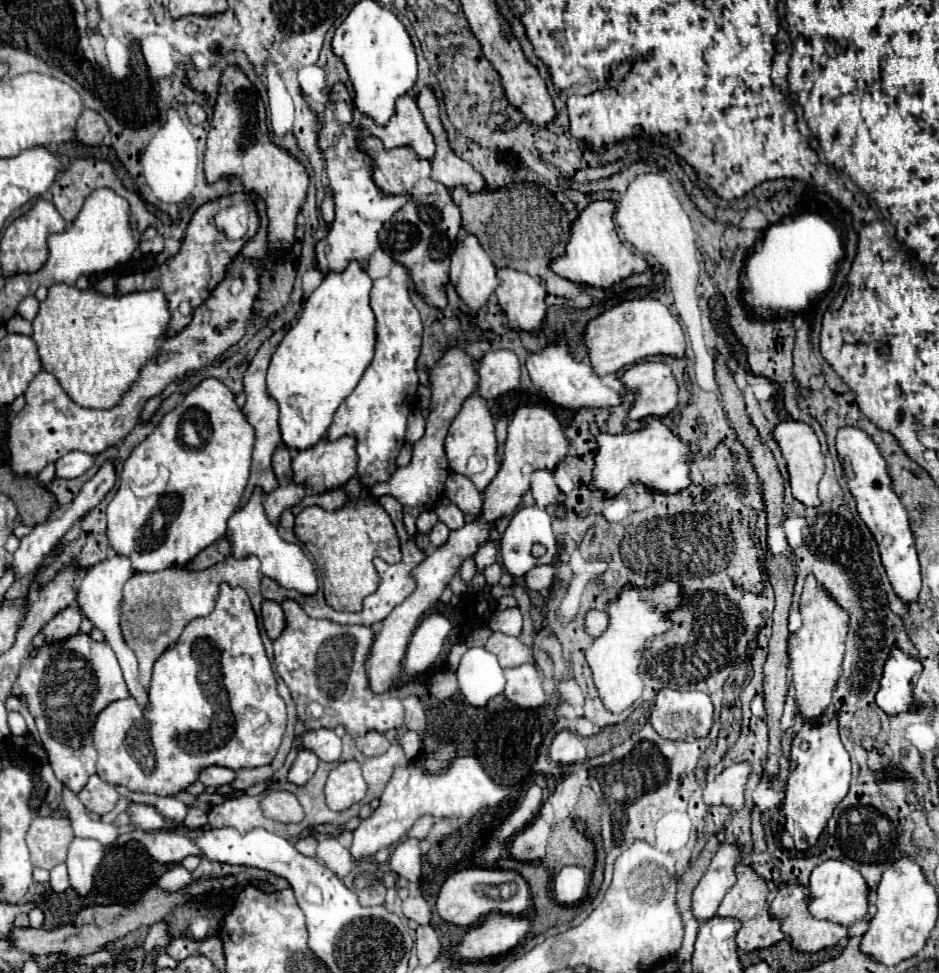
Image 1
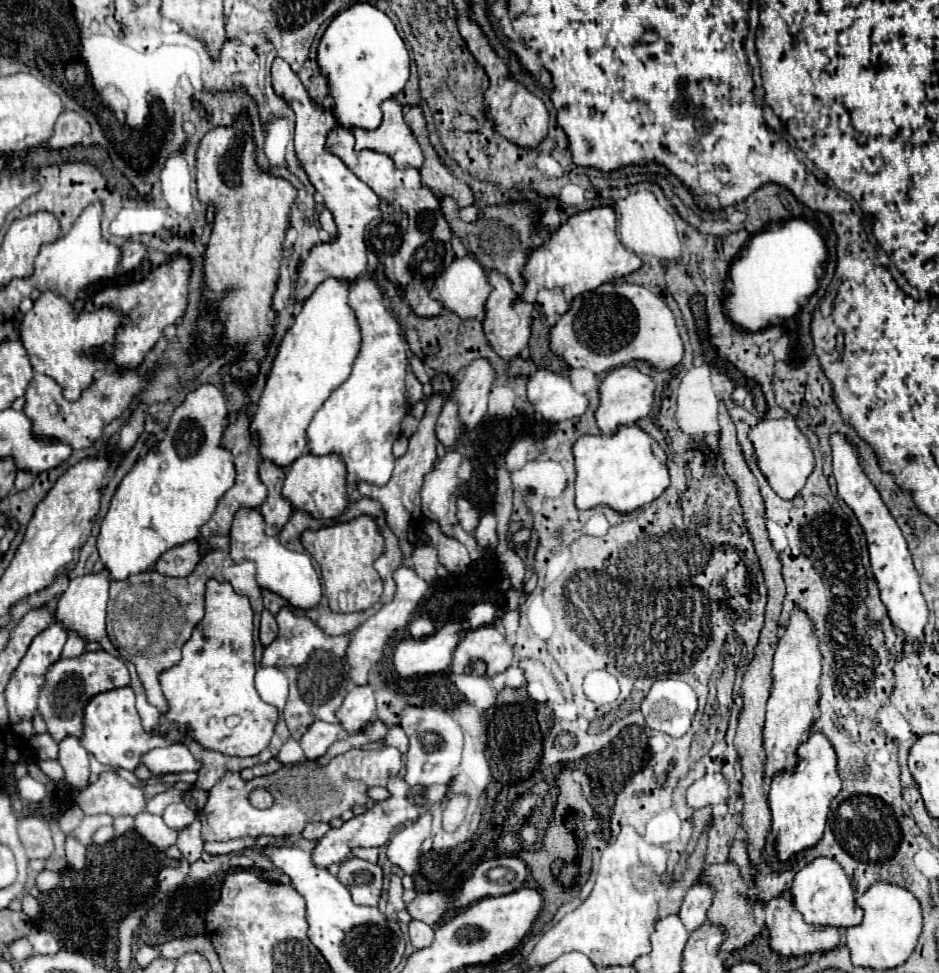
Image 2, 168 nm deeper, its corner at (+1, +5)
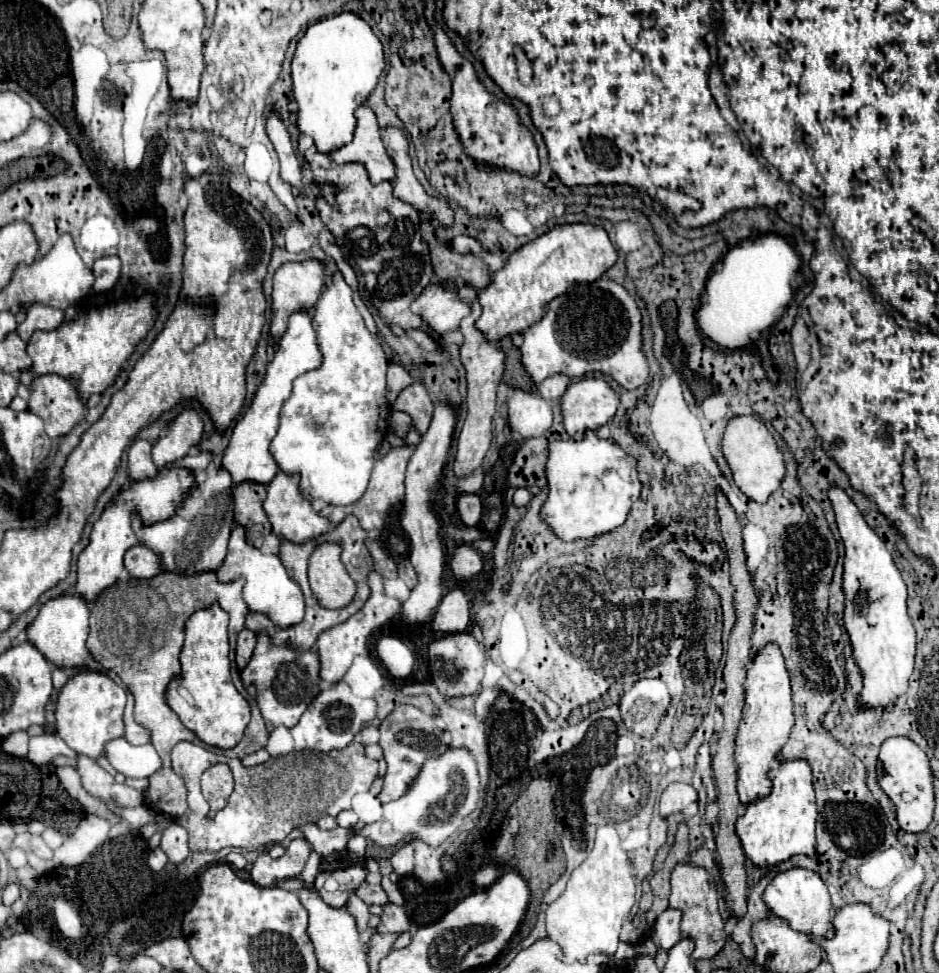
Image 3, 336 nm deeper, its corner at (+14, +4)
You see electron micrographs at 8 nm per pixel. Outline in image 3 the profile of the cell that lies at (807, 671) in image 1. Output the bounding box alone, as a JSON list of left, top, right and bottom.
[735,645,793,805]

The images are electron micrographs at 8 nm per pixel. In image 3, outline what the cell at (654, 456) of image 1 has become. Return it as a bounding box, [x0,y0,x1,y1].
[541,431,641,541]

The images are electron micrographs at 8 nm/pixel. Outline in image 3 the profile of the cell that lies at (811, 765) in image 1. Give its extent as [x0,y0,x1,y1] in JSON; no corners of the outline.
[737,761,815,867]

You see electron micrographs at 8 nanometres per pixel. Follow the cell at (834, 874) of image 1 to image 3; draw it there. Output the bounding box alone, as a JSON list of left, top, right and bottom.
[763,869,833,937]

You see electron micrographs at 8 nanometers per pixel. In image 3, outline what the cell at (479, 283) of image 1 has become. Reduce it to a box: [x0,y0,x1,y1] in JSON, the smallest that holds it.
[411,283,469,335]

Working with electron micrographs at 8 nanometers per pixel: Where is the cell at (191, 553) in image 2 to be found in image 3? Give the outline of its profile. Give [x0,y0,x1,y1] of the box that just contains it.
[125,545,161,579]

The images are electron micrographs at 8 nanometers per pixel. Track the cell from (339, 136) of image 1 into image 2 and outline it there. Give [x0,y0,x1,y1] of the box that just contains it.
[272,58,382,300]

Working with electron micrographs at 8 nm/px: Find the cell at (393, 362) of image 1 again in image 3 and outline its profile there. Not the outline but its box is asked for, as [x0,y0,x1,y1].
[269,271,389,512]

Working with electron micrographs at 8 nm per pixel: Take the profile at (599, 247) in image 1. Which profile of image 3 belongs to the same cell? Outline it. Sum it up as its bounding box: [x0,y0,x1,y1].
[475,225,617,343]

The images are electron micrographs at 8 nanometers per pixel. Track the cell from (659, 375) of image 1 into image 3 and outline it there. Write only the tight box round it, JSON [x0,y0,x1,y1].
[559,379,619,435]

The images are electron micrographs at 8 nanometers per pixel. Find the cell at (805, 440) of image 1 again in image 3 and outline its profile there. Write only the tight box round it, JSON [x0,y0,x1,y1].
[721,417,785,503]

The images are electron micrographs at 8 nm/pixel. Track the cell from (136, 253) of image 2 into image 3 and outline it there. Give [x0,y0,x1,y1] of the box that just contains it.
[93,257,121,293]

